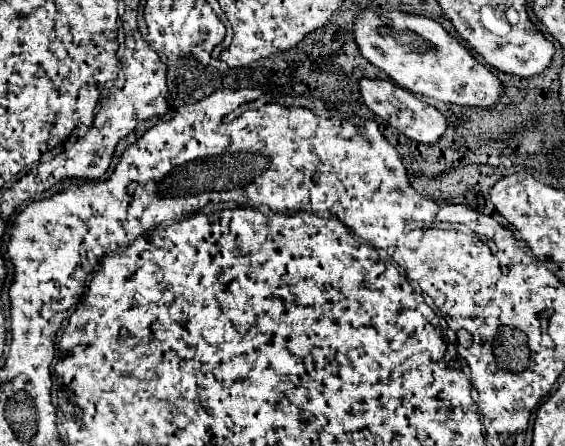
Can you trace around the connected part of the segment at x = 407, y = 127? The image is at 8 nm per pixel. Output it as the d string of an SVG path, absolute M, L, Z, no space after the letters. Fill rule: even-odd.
M362 79L360 89L362 89L364 103L374 111L374 115L378 115L382 121L386 121L388 125L392 125L394 129L398 129L400 133L404 133L406 137L410 137L418 143L436 143L448 127L446 117L434 105L420 101L408 89L402 89L400 85L396 85L392 81Z

